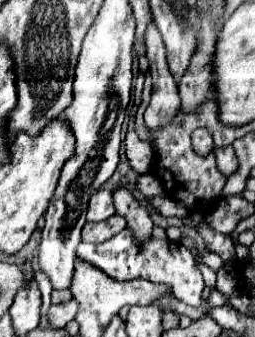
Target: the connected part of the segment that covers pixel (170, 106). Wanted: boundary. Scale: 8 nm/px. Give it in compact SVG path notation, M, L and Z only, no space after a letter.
M150 23L150 27L146 29L146 45L148 45L148 61L150 61L154 89L152 89L152 101L144 111L144 123L148 129L156 129L168 123L176 115L180 107L180 97L178 97L178 85L170 75L166 63L166 47L162 43L162 35L158 35L154 23Z

